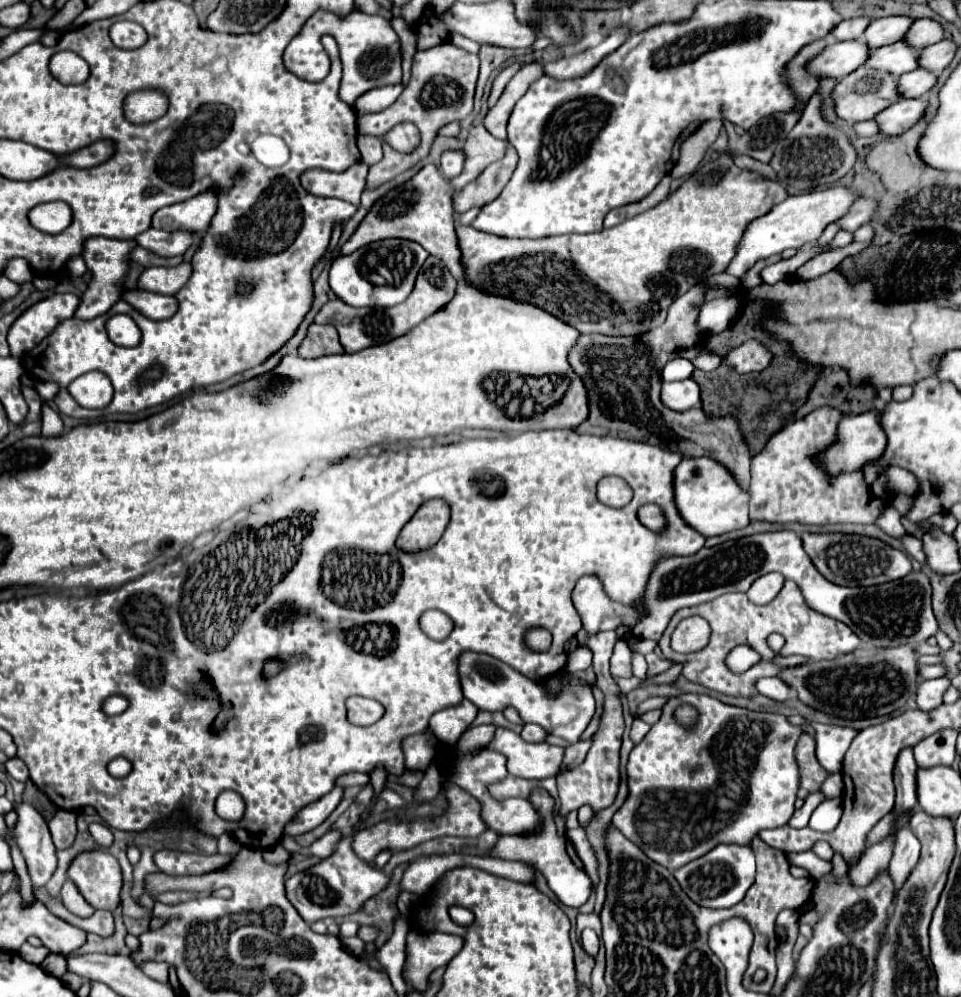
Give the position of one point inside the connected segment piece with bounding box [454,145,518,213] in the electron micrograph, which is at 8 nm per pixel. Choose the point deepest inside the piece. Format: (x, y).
(486, 187)

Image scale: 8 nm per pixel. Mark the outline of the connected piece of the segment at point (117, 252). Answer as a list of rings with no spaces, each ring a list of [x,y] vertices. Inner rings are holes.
[[[92,237],[90,241],[86,241],[82,258],[92,273],[92,281],[90,281],[86,293],[82,295],[80,307],[74,315],[76,319],[90,321],[94,317],[100,317],[100,315],[108,313],[110,307],[122,299],[124,279],[126,279],[128,269],[130,269],[128,267],[130,265],[130,253],[134,247],[136,247],[136,241],[120,241],[120,239],[108,239],[108,237]],[[94,257],[98,257],[98,259],[94,259]]]

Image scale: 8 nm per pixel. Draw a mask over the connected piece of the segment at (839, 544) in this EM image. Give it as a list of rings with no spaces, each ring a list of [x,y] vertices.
[[[802,533],[804,551],[808,553],[814,567],[826,577],[828,581],[844,587],[870,587],[870,585],[882,585],[886,581],[902,579],[912,571],[912,563],[908,555],[900,549],[890,547],[888,543],[856,535],[856,533]]]

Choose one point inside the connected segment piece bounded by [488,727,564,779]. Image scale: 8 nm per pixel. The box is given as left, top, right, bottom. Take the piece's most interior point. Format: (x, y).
(529, 760)

